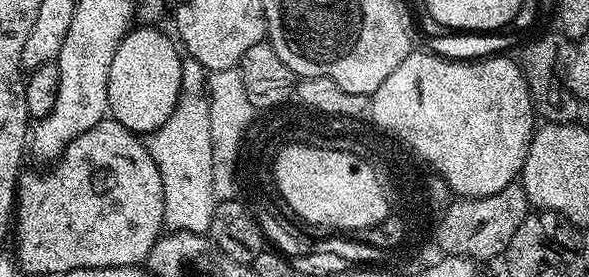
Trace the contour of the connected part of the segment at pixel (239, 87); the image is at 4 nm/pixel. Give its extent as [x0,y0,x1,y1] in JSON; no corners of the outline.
[207,68,257,200]

